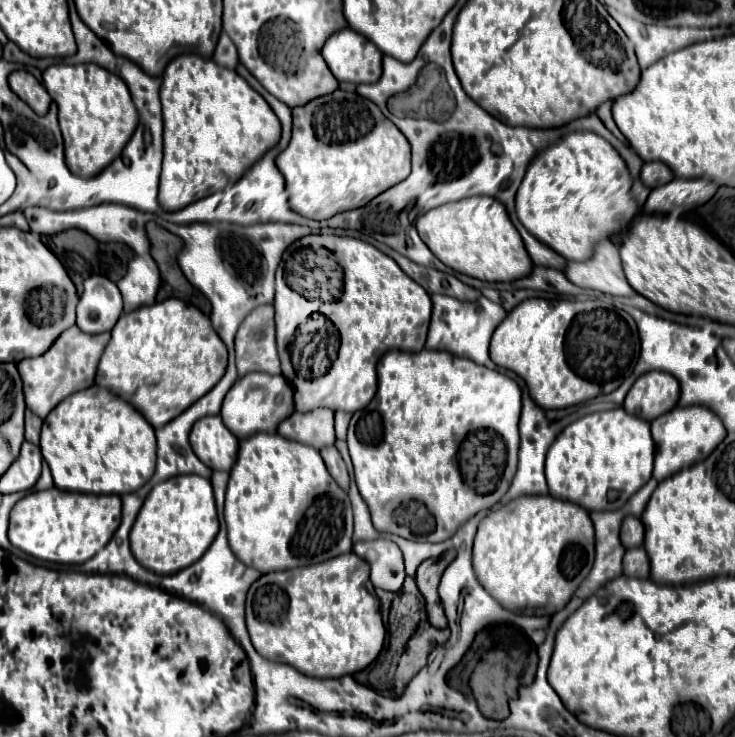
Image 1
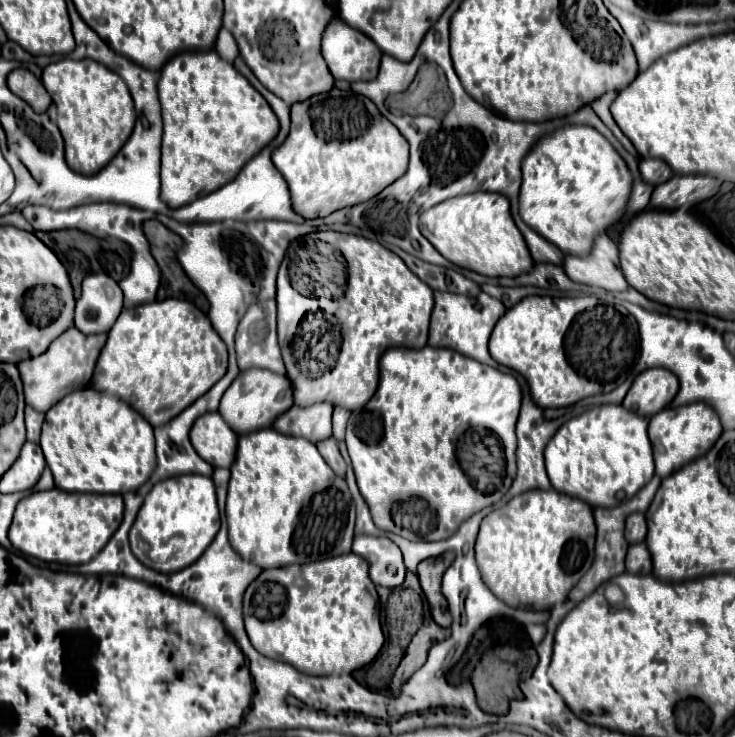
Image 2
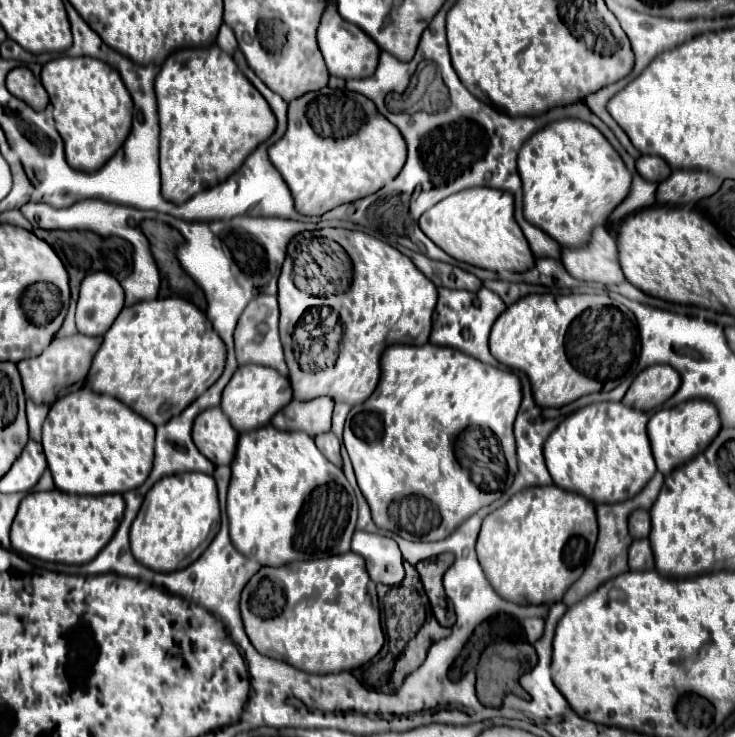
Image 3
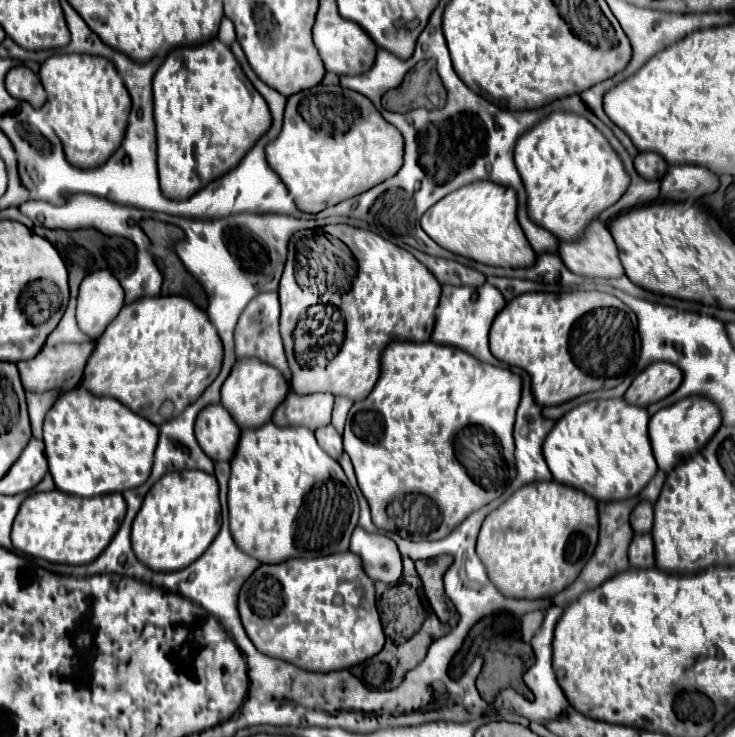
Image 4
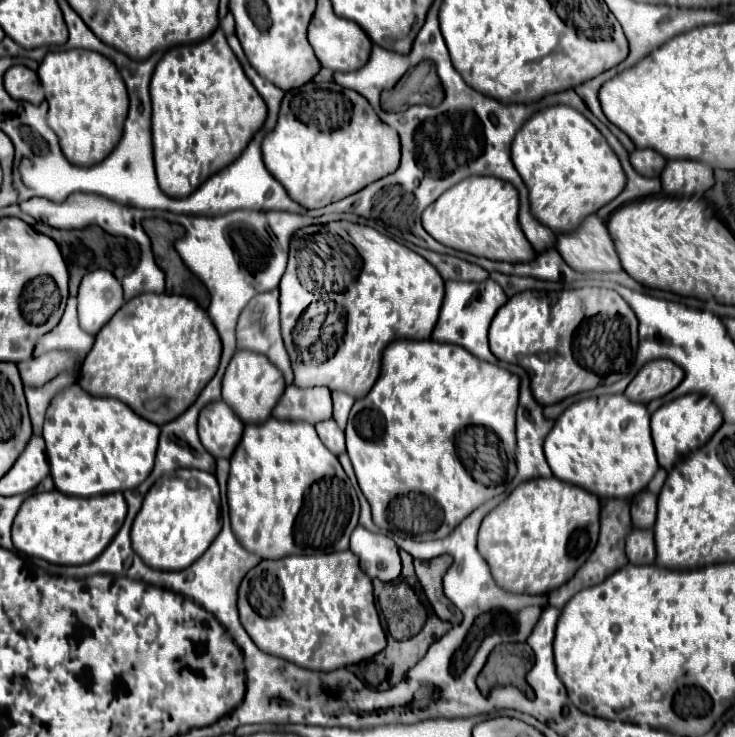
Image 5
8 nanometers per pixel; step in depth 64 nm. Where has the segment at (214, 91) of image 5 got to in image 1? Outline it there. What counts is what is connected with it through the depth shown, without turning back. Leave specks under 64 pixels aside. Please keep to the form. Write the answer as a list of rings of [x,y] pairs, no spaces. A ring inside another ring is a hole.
[[[196,54],[176,56],[164,70],[162,86],[164,162],[160,206],[168,212],[224,190],[256,158],[280,140],[280,122],[268,104],[234,70]]]

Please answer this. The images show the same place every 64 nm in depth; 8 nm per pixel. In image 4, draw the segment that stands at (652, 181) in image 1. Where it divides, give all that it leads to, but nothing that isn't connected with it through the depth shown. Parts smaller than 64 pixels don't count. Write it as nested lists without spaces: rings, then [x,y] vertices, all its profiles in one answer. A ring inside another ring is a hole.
[[[640,152],[634,158],[634,168],[646,180],[660,180],[668,168],[668,162],[656,152]]]

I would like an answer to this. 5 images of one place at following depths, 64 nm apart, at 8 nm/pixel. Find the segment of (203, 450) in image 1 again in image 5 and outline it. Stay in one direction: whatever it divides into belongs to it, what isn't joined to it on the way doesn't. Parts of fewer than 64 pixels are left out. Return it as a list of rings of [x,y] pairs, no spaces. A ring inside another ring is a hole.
[[[224,400],[210,402],[200,410],[198,434],[204,448],[214,458],[230,458],[242,438],[242,432],[244,432],[242,420]]]

